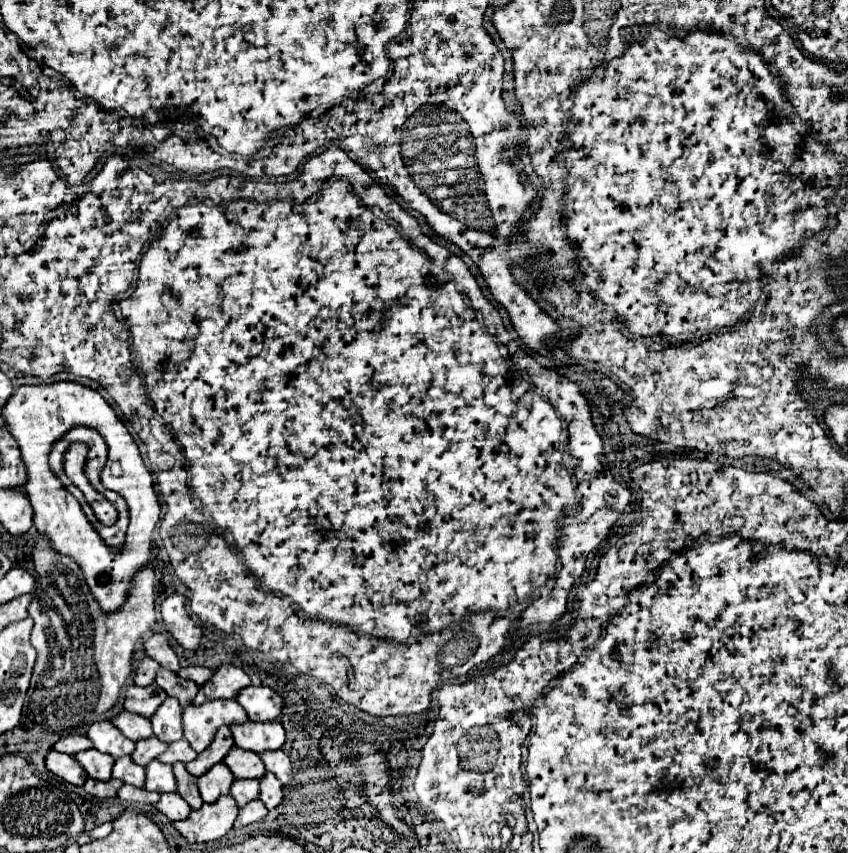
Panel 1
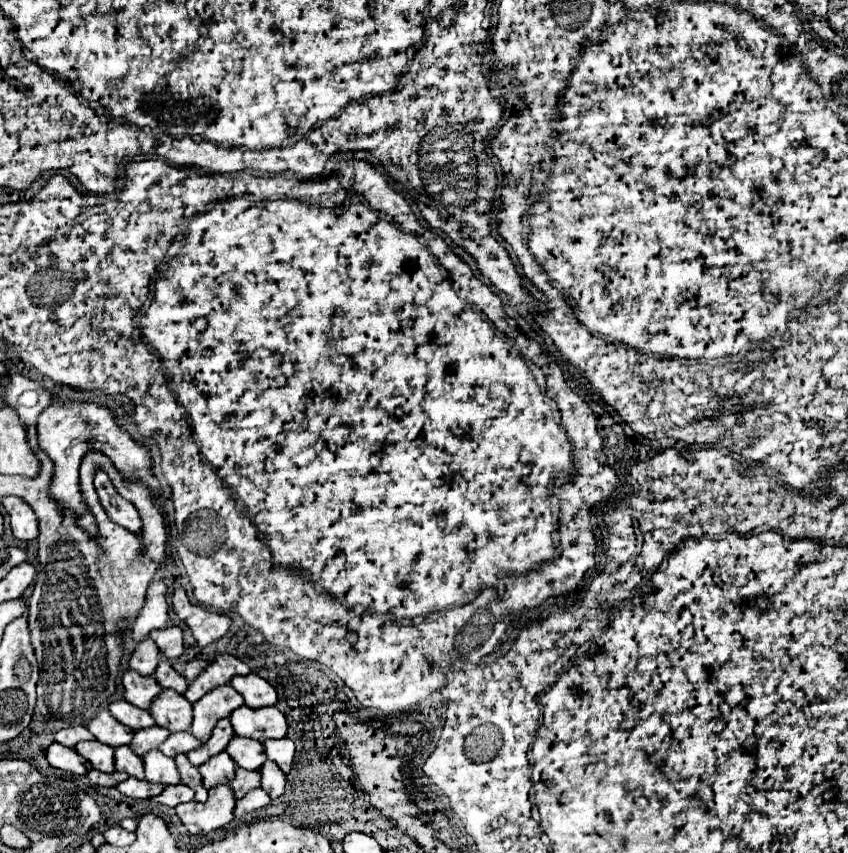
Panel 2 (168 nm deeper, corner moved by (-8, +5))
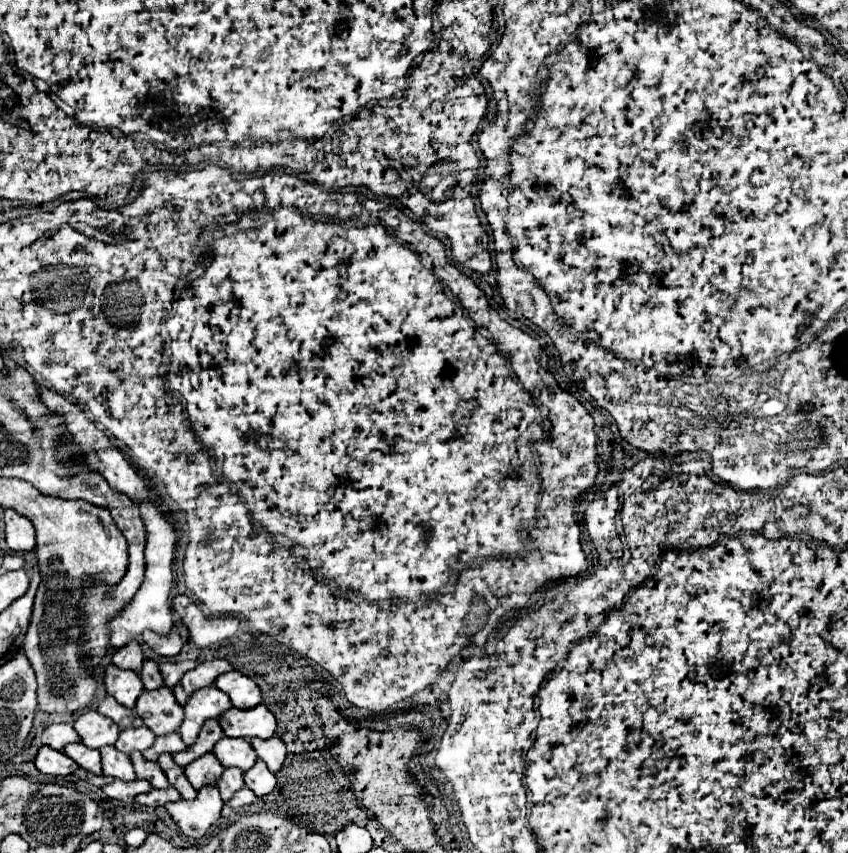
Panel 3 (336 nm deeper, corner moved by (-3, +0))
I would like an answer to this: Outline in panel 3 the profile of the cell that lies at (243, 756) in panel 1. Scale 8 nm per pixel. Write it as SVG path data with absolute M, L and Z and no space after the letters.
M223 736L215 748L213 754L219 758L219 762L229 768L241 768L241 770L249 770L255 762L257 762L257 754L255 750L251 750L251 744L243 738L227 738Z

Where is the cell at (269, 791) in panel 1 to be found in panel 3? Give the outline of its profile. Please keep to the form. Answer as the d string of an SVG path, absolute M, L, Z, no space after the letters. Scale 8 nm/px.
M257 762L253 768L249 768L245 772L245 786L261 798L261 796L267 796L275 790L277 778L275 778L275 774L271 774L267 770L267 766L263 766L263 762Z

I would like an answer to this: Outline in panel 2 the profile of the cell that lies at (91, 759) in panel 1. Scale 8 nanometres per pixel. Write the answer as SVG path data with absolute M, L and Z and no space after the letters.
M80 741L74 747L94 769L114 773L114 749L100 741Z

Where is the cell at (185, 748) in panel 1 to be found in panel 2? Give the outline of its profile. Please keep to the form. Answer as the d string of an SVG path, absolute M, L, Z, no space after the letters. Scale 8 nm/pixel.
M180 731L180 733L170 733L168 739L158 749L168 757L176 757L176 753L188 753L200 745L202 743L196 737L192 737L188 731Z

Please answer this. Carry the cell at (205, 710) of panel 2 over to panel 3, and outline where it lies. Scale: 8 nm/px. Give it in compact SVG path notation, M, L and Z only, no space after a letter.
M217 686L197 690L197 694L193 694L189 698L189 702L185 704L185 720L179 728L183 742L187 746L191 746L195 742L195 738L199 736L199 728L203 726L203 722L211 720L211 718L219 718L231 706L233 704L231 704L229 696L223 690L219 690Z

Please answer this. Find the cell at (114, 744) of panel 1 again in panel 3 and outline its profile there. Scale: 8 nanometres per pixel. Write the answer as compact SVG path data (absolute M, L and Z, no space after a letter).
M87 710L85 714L81 714L77 722L73 724L73 728L77 730L77 734L81 736L81 742L87 748L111 746L117 742L119 732L121 732L119 726L111 722L111 718L105 718L97 710Z

